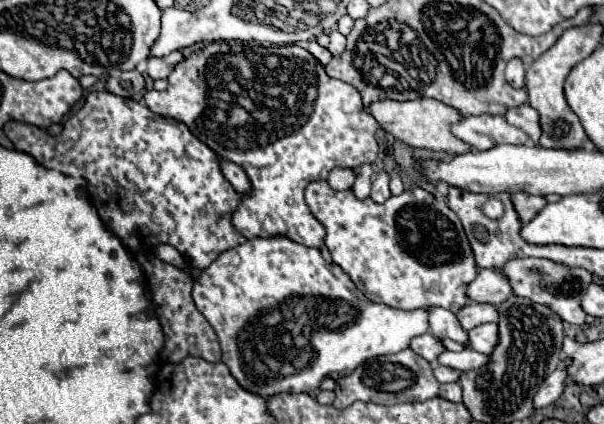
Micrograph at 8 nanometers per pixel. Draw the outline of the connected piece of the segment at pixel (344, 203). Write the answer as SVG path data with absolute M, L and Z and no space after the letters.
M324 180L310 182L306 186L304 198L312 210L312 216L316 216L316 220L326 228L324 246L328 248L332 260L350 274L352 282L370 300L402 310L442 306L450 312L458 312L468 304L466 288L476 278L478 266L474 262L474 252L468 244L460 218L446 206L444 200L434 198L424 188L412 186L400 196L390 196L386 202L376 204L372 198L358 200L352 190L332 190Z

